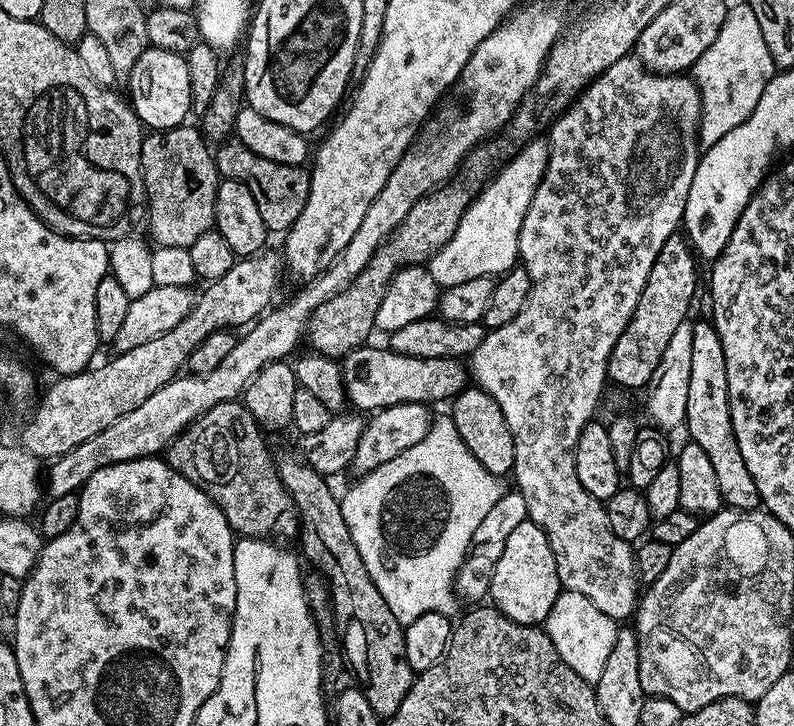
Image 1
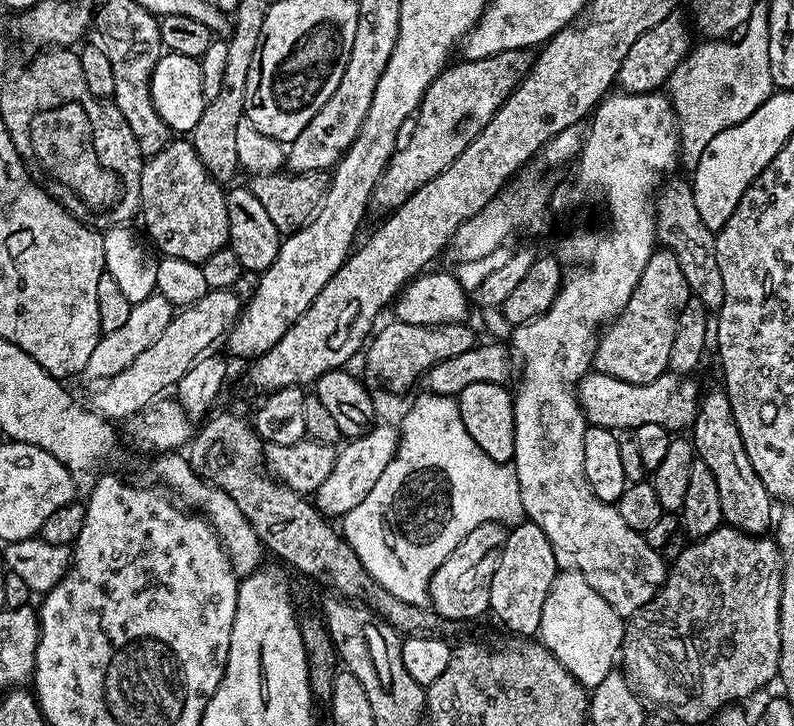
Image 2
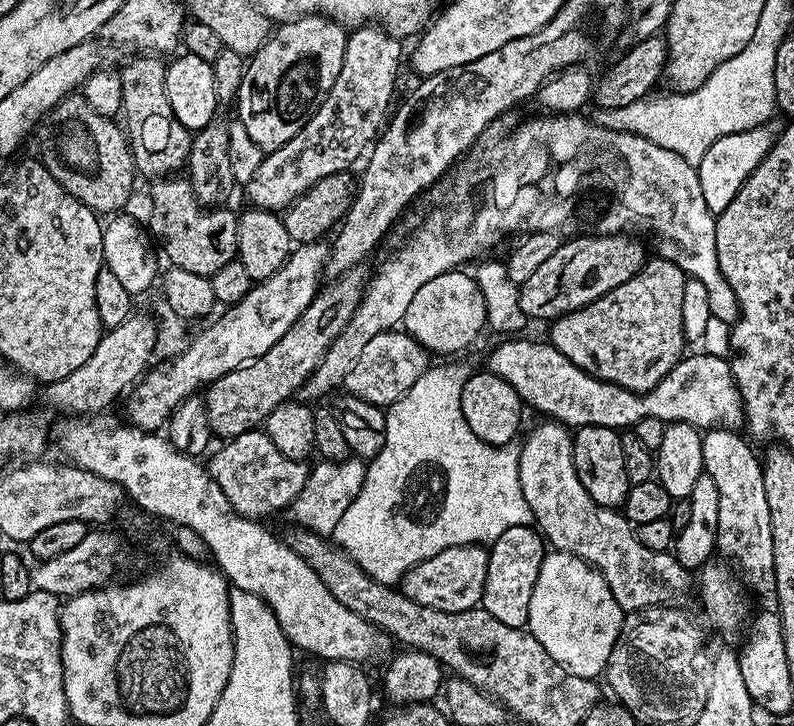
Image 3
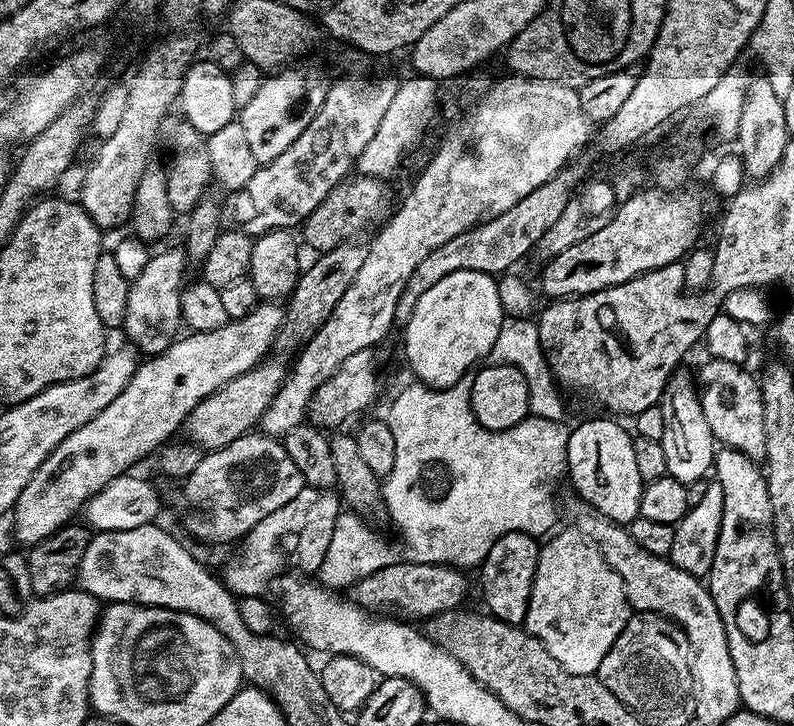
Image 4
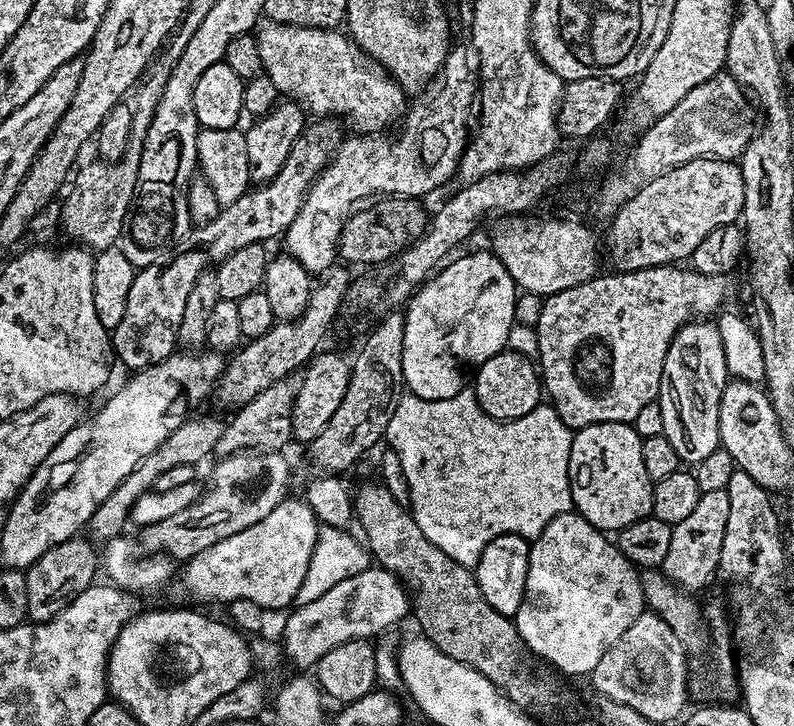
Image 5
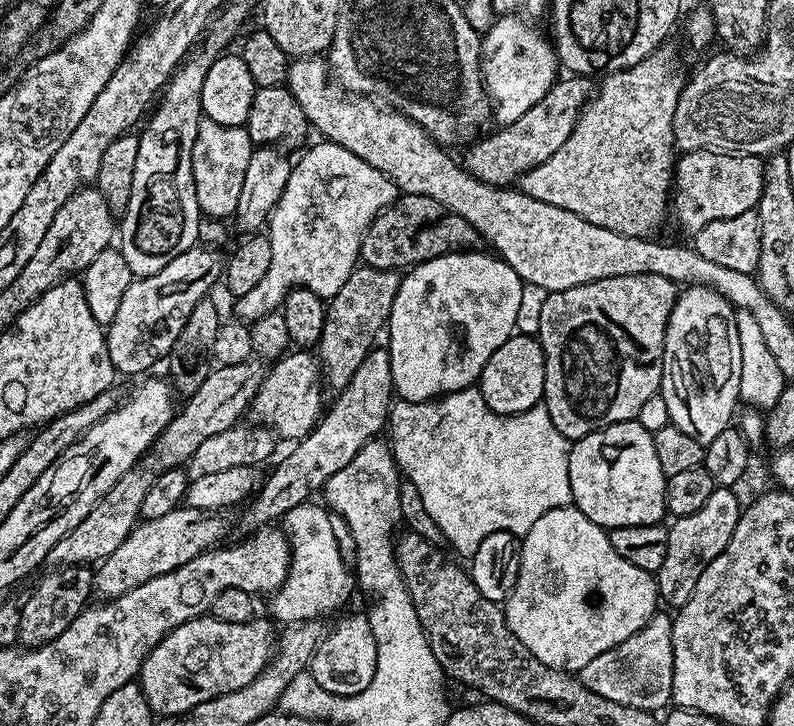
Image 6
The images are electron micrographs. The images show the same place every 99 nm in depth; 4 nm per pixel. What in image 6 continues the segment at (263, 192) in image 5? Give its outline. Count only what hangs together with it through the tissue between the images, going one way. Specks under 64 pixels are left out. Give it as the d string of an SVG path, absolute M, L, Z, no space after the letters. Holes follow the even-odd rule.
M197 246L178 254L178 258L166 262L166 266L158 270L158 274L133 279L126 294L122 297L121 304L118 305L118 314L114 314L114 322L106 325L110 362L116 367L117 373L124 375L125 372L128 376L137 375L136 377L139 377L144 374L139 374L139 372L154 367L159 360L161 363L167 357L168 352L174 346L174 338L182 334L182 326L186 326L186 318L190 318L190 310L194 310L197 302L205 299L211 293L208 291L215 286L216 279L218 281L221 279L222 260L216 256L218 255L213 249Z

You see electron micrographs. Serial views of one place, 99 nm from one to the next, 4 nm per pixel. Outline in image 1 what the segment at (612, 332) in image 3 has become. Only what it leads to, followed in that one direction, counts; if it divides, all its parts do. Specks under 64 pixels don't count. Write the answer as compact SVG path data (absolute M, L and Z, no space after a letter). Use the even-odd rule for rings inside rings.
M677 234L666 238L662 242L662 250L658 250L658 258L654 258L654 266L650 266L650 274L646 278L646 286L636 303L634 314L622 330L618 342L608 359L608 380L611 383L621 384L624 388L647 389L654 370L658 370L658 362L662 362L662 350L666 350L666 342L670 342L670 334L678 330L678 326L685 323L688 307L692 304L692 260L694 252L687 239Z

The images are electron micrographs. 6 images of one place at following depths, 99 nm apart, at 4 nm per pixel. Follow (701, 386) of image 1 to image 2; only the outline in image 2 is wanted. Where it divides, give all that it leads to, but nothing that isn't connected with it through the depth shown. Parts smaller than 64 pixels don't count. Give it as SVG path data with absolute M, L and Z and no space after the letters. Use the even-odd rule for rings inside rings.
M716 386L713 392L705 391L701 395L700 409L697 410L696 421L690 429L690 439L695 455L703 464L710 466L710 474L714 474L714 482L718 482L718 498L722 498L723 523L727 527L748 532L751 536L767 533L774 524L774 500L769 496L762 478L754 474L750 458L746 458L746 446L742 446L742 434L738 434L728 393L723 387Z

